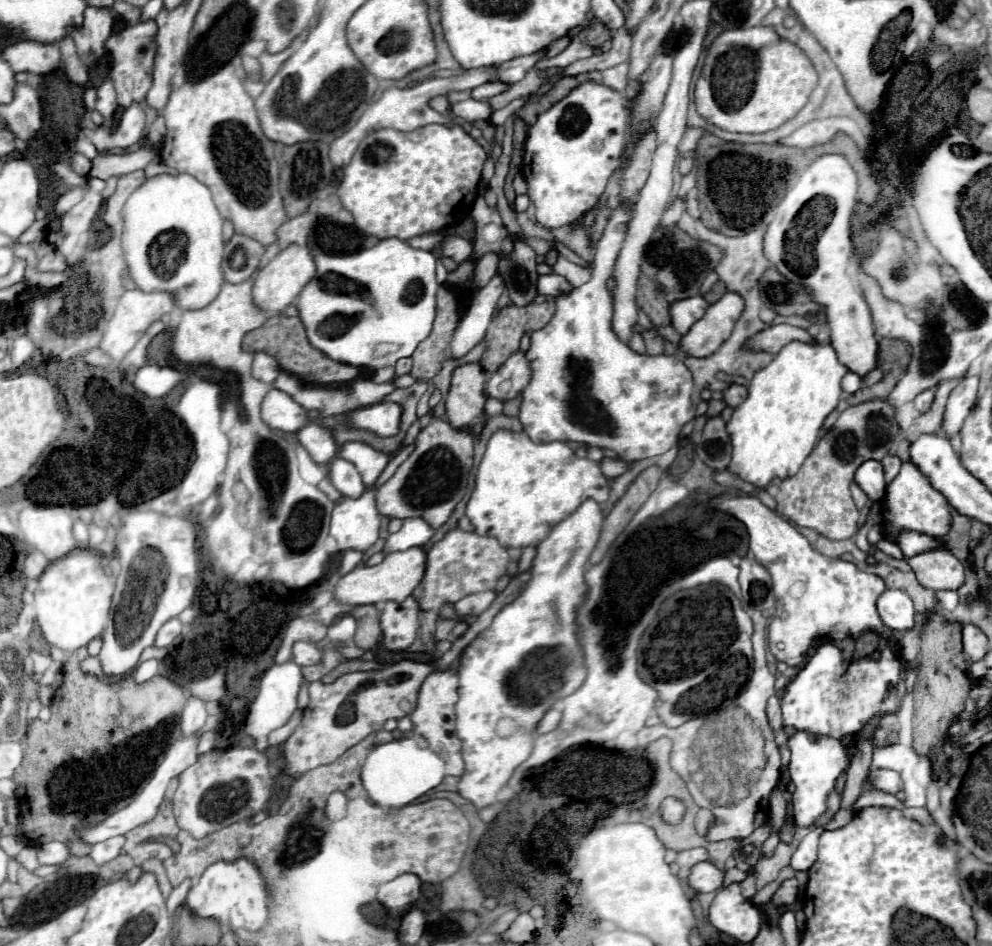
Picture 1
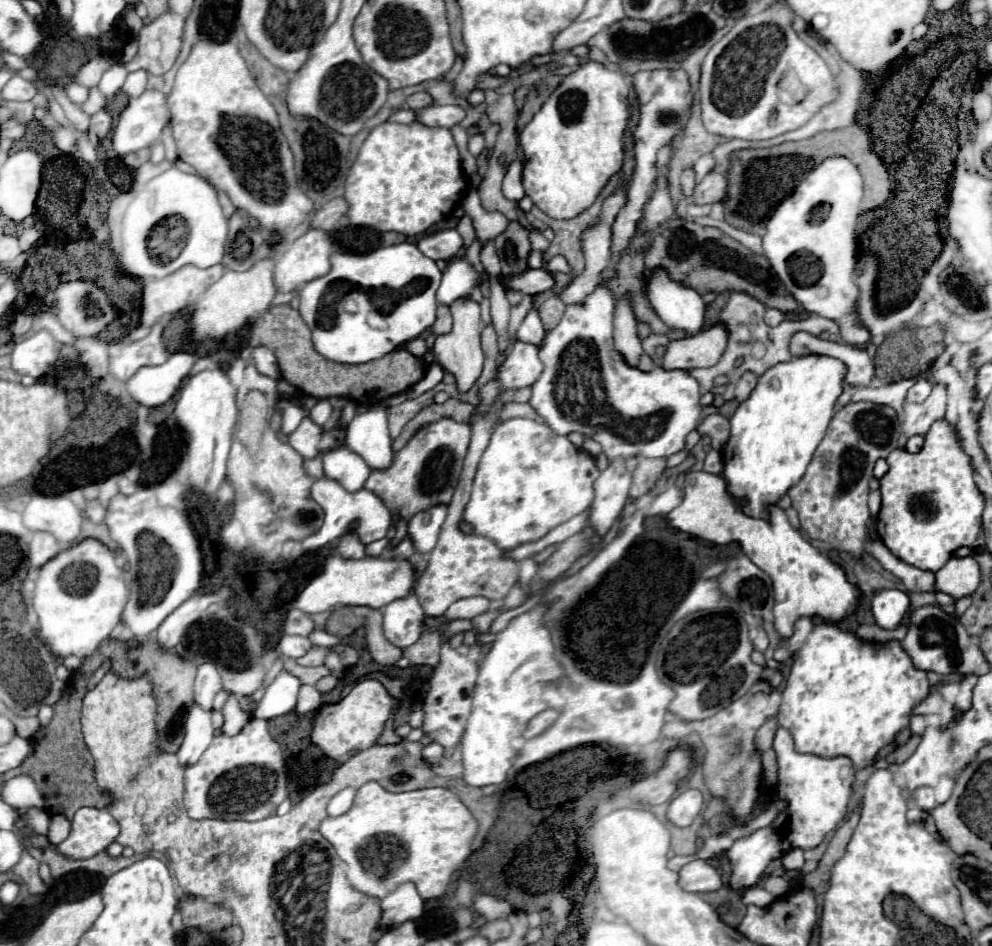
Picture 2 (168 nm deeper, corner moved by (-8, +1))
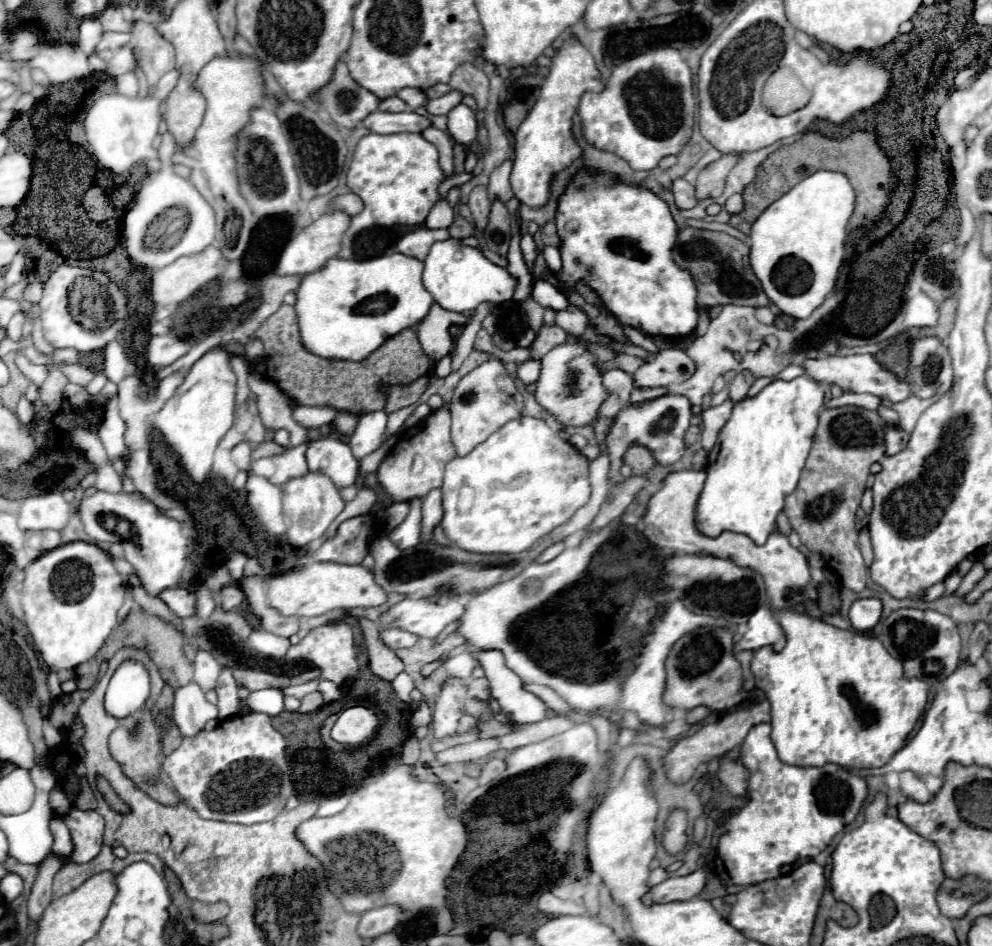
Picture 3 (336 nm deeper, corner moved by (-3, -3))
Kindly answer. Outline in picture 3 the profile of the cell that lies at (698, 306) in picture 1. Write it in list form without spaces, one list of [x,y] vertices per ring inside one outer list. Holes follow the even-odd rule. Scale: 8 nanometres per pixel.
[[[581,168],[573,180],[567,184],[565,192],[559,196],[557,200],[557,212],[555,212],[555,226],[557,226],[557,236],[559,236],[559,252],[561,252],[561,260],[563,260],[563,266],[561,270],[557,272],[557,288],[567,294],[567,290],[571,292],[577,292],[577,284],[579,282],[585,282],[599,298],[601,302],[605,304],[605,308],[613,314],[613,318],[617,320],[617,324],[621,326],[633,326],[637,328],[639,332],[643,332],[645,336],[659,336],[659,338],[673,338],[673,336],[687,336],[695,330],[697,326],[697,316],[699,316],[699,310],[697,310],[697,288],[695,288],[695,282],[691,278],[691,274],[683,268],[679,268],[675,262],[673,262],[673,246],[675,246],[675,240],[677,240],[677,224],[671,216],[671,210],[667,206],[665,200],[661,200],[655,192],[647,190],[647,188],[641,188],[637,184],[629,184],[625,182],[623,178],[611,174],[611,172],[595,172],[595,170],[587,170],[587,168]]]

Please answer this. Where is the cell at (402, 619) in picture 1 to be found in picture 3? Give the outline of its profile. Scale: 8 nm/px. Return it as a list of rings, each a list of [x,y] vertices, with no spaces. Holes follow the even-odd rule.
[[[391,628],[391,630],[381,630],[381,640],[391,650],[397,650],[397,648],[409,648],[409,646],[413,646],[419,640],[419,636],[411,634],[411,632],[405,632],[405,630],[399,630],[399,628]]]

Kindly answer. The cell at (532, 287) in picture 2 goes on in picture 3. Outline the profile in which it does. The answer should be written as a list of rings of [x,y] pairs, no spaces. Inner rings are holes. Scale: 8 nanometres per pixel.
[[[447,238],[443,242],[435,242],[425,258],[423,284],[433,294],[435,302],[447,310],[459,314],[471,314],[481,302],[509,302],[513,300],[515,278],[501,266],[487,260],[479,248],[471,248],[461,244],[457,238]]]

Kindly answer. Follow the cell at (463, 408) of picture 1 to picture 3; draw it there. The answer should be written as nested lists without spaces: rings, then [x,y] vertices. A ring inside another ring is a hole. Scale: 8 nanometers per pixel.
[[[433,304],[429,314],[419,322],[417,336],[425,354],[433,360],[441,360],[455,350],[455,340],[449,334],[451,324],[467,324],[467,316]]]

